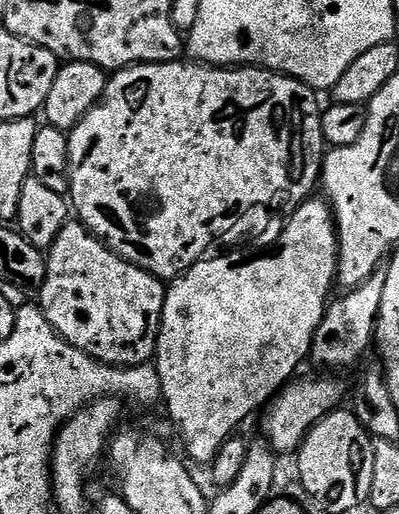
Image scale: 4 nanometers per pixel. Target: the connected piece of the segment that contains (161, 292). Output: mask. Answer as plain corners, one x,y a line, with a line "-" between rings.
80,221
65,224
47,258
47,281
39,292
39,306
68,343
116,367
138,367
156,356
167,290
162,280
120,259

